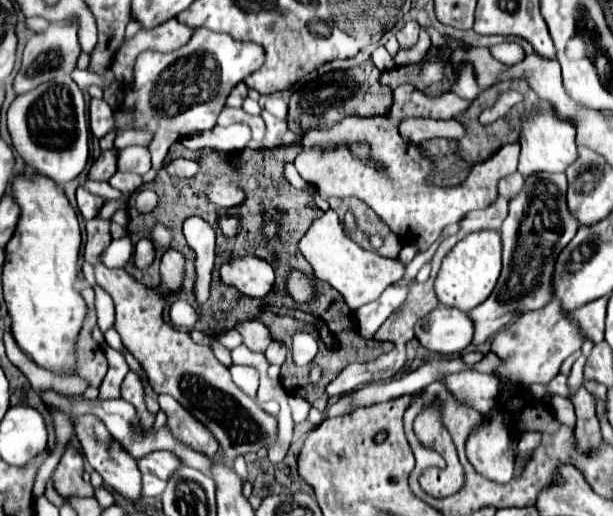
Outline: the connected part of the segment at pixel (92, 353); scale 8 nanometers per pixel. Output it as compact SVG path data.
M85 286L81 290L85 302L87 302L87 316L85 316L85 322L83 322L83 328L79 332L79 338L77 338L77 360L79 360L79 376L85 378L89 382L88 399L95 400L97 394L91 393L91 391L97 391L104 379L108 363L105 356L103 356L103 350L99 348L99 344L93 340L91 332L93 328L97 326L97 312L95 312L95 292L91 286Z

